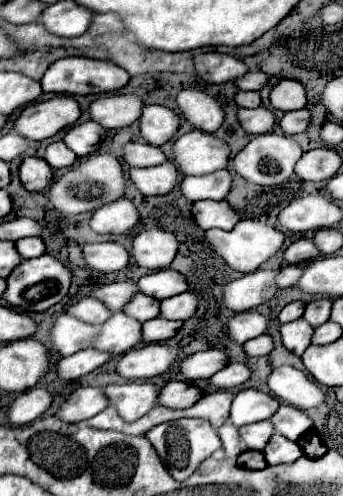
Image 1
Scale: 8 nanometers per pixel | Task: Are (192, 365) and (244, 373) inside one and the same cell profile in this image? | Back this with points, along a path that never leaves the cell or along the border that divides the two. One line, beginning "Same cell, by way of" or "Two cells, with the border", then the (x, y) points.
Two cells, with the border (208, 380), (209, 378), (211, 378), (213, 374), (216, 374), (219, 370), (221, 370), (222, 367), (225, 367), (228, 363)

